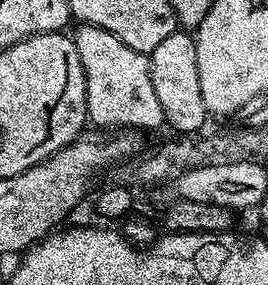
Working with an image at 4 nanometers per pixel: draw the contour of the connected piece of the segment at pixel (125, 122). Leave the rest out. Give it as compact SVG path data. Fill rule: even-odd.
M97 26L75 27L74 41L78 48L78 60L82 60L82 68L86 76L86 108L88 109L88 122L96 128L107 128L109 131L125 128L139 128L156 130L165 125L162 104L158 104L158 96L154 93L154 83L150 80L150 64L148 55L122 44L118 36L106 32Z

